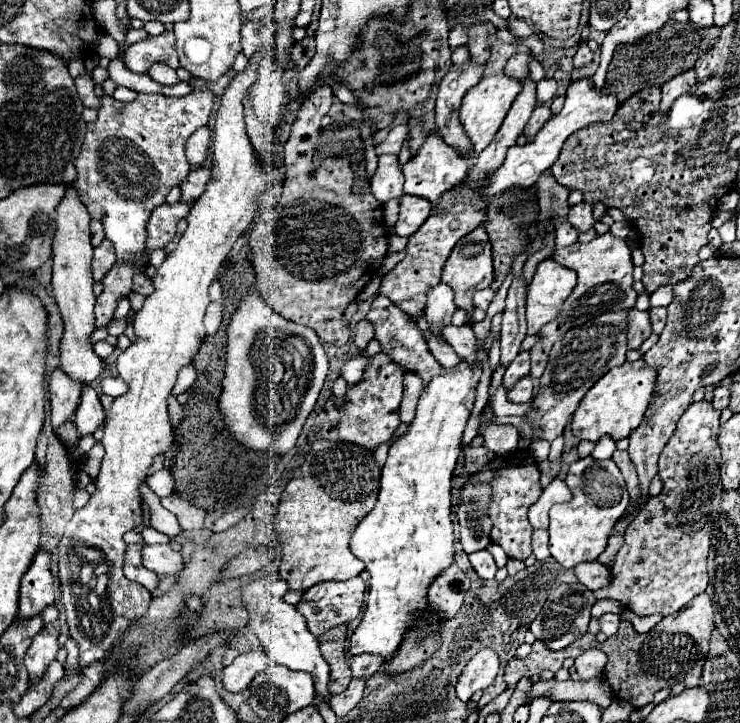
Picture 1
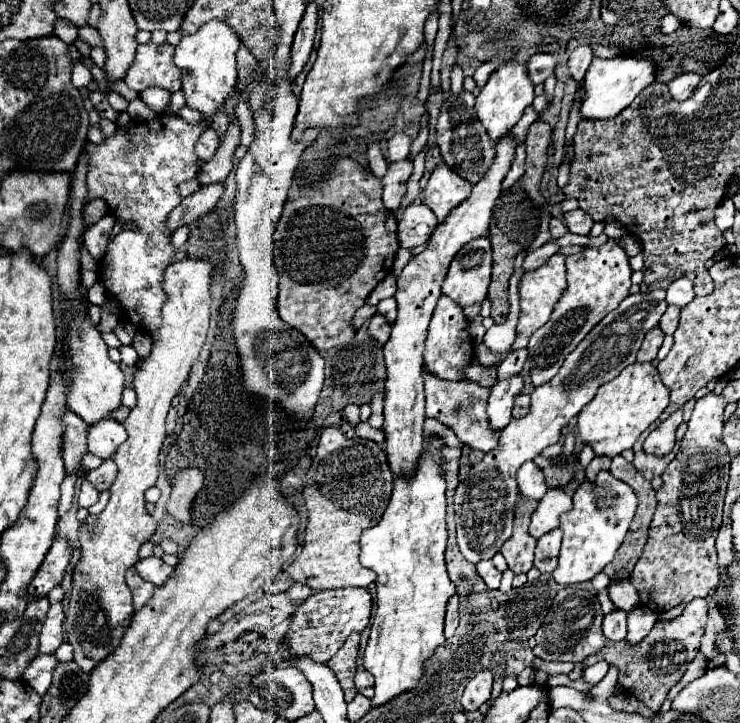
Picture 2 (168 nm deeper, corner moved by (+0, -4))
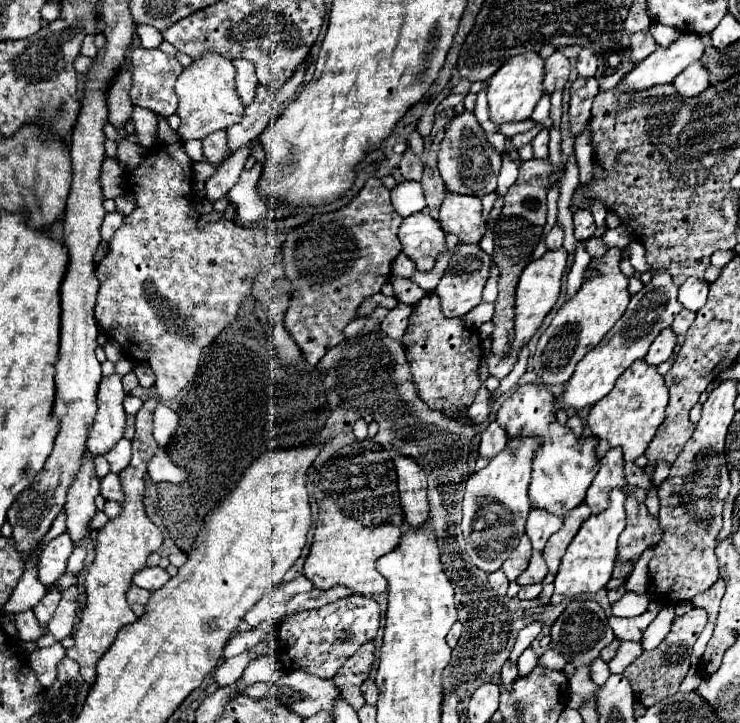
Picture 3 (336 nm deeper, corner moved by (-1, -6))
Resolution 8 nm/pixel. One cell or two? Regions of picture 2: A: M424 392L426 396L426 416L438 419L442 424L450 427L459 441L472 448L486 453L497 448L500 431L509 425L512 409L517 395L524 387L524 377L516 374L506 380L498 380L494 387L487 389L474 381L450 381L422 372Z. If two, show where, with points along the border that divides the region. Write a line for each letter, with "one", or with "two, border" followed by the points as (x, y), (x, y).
A: two, border (491, 388), (485, 411), (490, 426), (499, 431)

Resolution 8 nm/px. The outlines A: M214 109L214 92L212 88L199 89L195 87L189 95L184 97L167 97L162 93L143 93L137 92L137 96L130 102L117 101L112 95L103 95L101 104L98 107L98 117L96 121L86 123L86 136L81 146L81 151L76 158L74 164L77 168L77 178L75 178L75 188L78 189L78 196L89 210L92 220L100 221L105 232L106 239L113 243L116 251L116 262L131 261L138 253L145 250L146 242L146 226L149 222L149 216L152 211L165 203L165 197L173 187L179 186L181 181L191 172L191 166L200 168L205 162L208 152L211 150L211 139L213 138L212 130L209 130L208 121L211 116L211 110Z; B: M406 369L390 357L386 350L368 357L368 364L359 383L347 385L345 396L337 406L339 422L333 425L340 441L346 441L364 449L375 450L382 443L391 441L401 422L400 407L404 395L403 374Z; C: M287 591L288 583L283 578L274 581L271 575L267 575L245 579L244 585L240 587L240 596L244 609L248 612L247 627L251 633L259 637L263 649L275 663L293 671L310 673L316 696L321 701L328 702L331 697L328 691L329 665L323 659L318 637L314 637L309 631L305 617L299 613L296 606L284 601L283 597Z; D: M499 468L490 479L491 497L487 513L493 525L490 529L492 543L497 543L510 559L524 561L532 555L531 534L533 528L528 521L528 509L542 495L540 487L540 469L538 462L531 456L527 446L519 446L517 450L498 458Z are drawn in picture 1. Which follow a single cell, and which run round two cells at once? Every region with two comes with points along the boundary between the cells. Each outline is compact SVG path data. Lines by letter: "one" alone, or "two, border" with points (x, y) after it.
A: two, border (205, 126), (197, 128), (184, 144), (184, 154), (186, 160), (191, 165)
B: one
C: one
D: one

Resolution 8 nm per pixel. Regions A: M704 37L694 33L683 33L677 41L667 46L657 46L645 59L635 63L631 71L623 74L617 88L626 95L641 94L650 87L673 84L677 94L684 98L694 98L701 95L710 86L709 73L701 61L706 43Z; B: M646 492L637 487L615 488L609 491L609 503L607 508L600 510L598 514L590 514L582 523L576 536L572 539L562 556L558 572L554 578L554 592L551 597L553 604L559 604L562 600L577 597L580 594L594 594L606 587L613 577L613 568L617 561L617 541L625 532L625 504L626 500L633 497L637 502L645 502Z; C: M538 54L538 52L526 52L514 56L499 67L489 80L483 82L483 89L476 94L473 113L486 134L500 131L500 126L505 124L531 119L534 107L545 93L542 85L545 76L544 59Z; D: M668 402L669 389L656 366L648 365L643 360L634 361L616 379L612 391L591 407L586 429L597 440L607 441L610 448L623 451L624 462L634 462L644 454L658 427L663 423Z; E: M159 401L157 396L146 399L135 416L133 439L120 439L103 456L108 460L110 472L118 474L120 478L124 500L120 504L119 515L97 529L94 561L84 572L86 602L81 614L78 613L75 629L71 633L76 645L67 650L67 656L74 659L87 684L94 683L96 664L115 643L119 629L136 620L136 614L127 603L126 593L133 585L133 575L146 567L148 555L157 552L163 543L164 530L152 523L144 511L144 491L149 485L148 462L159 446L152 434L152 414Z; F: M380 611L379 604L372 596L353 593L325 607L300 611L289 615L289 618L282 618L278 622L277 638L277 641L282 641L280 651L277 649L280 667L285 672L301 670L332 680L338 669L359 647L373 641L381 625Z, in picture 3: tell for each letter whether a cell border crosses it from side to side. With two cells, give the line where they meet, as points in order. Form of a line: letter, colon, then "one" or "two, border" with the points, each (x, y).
A: two, border (698, 61), (696, 60), (688, 65), (673, 80), (673, 83)
B: one
C: two, border (488, 80), (485, 89), (487, 110), (489, 118), (499, 126)
D: one
E: two, border (131, 440), (129, 461), (119, 474)
F: one

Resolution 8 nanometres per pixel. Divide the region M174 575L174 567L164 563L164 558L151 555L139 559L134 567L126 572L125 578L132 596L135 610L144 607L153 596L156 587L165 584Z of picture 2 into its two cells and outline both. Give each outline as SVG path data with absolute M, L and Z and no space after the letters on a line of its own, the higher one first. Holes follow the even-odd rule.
M151 555L147 559L139 559L134 566L139 577L144 581L152 583L153 586L160 587L174 575L174 567L164 563L164 558Z
M130 567L126 572L125 578L132 596L133 608L135 610L141 609L153 596L156 586L139 577L134 567Z

